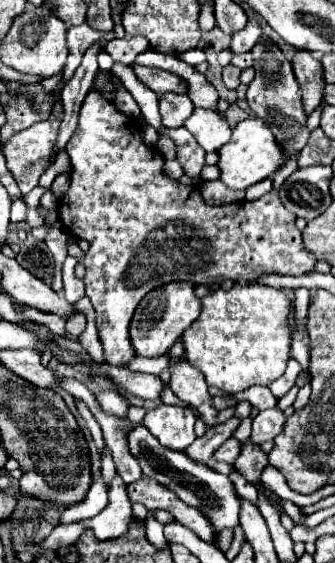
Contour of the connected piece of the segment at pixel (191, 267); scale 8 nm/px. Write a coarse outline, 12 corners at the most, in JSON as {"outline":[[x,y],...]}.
{"outline":[[91,91],[59,217],[109,365],[171,281],[317,259],[269,191],[207,205]]}

